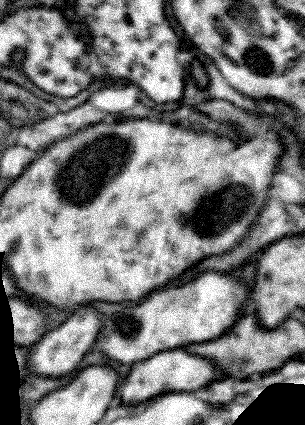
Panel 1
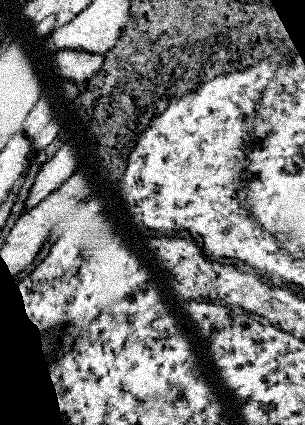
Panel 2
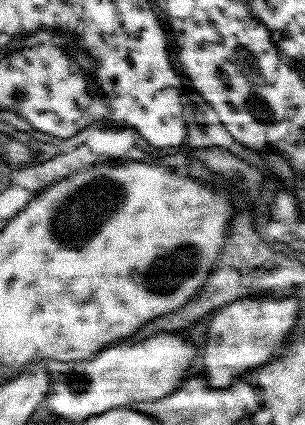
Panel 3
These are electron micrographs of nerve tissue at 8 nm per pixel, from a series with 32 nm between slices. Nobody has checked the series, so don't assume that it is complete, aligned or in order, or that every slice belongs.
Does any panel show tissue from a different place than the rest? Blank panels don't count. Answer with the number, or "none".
2

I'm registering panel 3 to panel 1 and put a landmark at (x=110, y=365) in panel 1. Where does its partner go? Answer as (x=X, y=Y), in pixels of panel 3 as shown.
(x=61, y=422)

